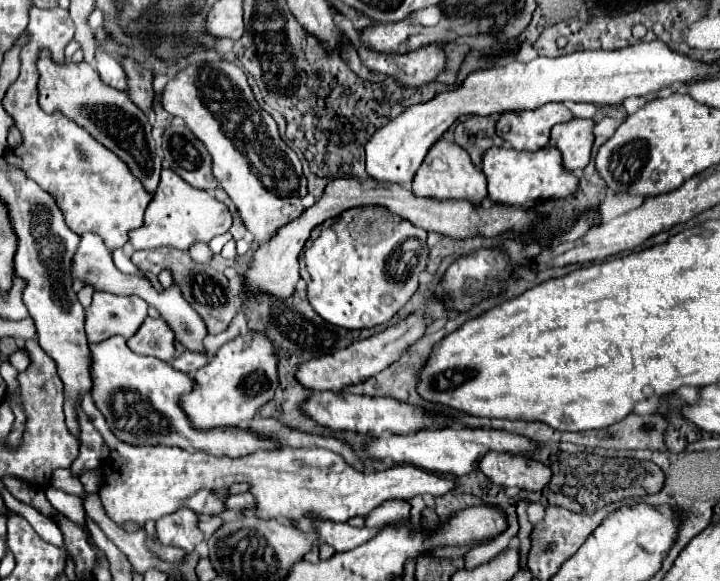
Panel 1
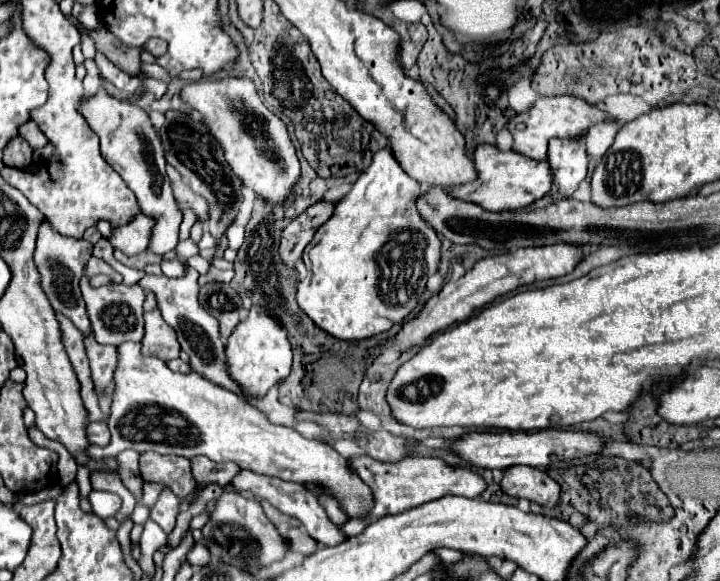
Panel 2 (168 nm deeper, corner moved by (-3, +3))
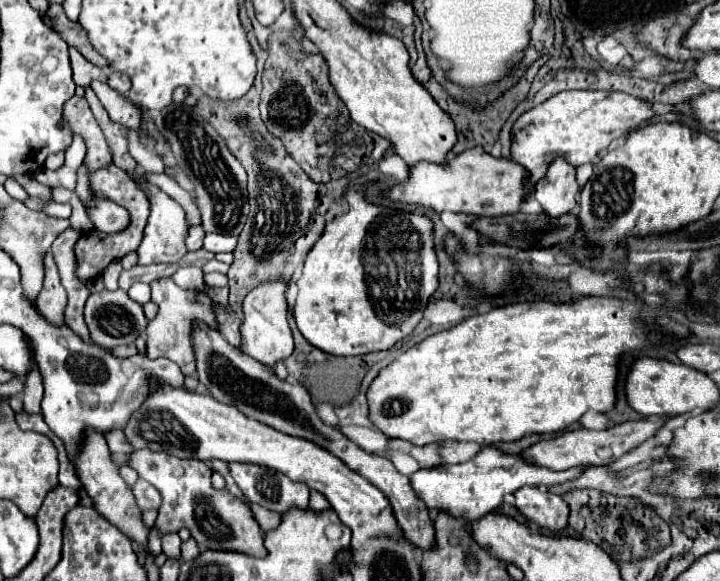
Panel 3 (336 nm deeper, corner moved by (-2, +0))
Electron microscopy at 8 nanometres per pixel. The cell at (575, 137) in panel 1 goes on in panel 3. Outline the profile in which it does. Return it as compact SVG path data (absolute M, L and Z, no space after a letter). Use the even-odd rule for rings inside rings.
M559 157L559 161L553 161L547 175L537 183L535 199L549 217L561 217L575 209L577 193L579 185L575 181L575 169L573 165L565 165Z

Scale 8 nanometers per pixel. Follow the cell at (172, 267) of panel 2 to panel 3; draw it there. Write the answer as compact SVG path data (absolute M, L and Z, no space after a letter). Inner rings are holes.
M179 267L177 273L173 275L173 281L183 289L203 291L207 287L203 277L205 277L205 273L201 271L201 267Z

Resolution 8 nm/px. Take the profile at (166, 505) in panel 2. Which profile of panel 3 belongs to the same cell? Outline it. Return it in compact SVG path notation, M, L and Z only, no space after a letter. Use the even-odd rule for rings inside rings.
M137 481L133 485L133 493L137 497L137 503L141 505L141 509L157 509L161 505L161 495L157 493L157 489L153 485L149 485L147 481Z

